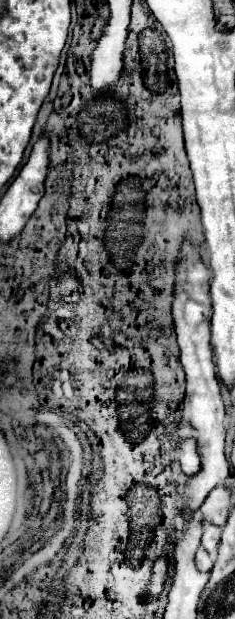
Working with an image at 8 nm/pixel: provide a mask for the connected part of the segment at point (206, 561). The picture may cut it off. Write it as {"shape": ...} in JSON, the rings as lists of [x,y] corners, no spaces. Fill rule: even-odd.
{"shape":[[[198,548],[195,558],[197,558],[195,565],[200,572],[208,572],[213,568],[213,560],[203,548]]]}

